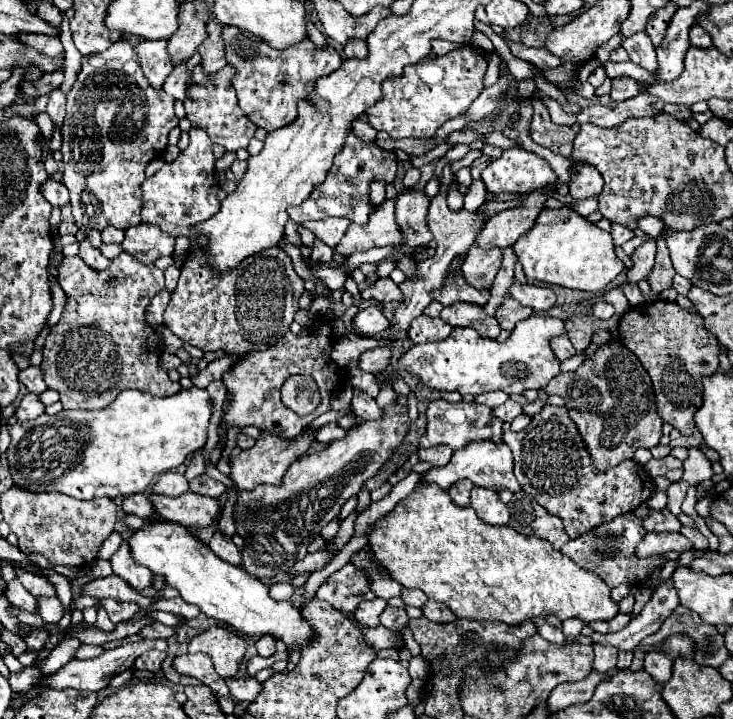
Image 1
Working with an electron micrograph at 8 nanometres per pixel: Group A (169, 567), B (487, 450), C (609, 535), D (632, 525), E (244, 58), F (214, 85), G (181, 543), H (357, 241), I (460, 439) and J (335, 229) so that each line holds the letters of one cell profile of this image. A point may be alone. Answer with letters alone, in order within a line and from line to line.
A G
B
C D
E
F
H
I
J

